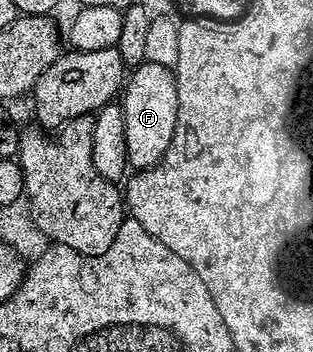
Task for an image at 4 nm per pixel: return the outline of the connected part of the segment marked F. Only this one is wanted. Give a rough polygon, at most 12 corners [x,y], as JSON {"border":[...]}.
{"border":[[135,65],[122,88],[129,169],[153,168],[178,122],[175,71]]}

